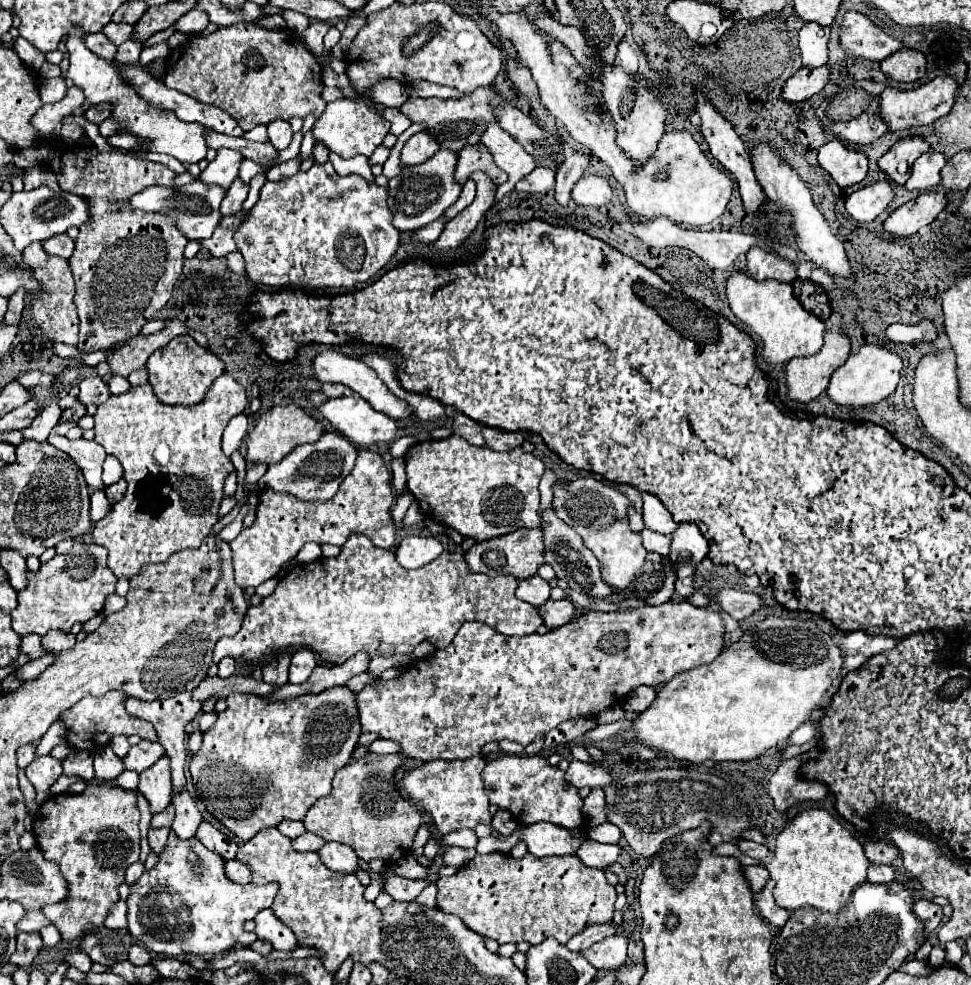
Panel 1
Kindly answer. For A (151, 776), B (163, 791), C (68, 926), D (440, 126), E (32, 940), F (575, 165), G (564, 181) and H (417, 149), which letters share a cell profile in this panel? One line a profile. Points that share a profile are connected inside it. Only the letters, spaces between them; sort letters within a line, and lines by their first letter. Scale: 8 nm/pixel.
A B
C
D
E
F G
H

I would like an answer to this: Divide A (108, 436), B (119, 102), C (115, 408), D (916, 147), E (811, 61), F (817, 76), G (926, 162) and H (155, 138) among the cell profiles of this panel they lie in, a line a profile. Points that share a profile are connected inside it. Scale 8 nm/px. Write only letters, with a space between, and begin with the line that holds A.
A C
B H
D
E
F
G

